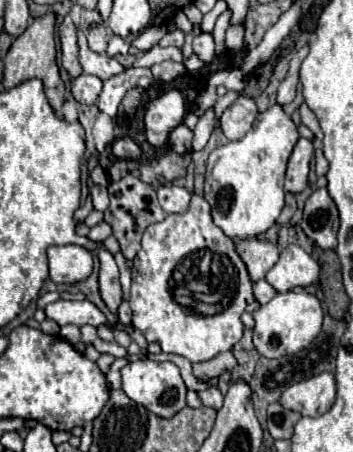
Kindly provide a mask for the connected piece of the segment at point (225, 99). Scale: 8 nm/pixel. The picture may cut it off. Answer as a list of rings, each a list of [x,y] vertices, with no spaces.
[[[228,90],[218,102],[216,102],[216,106],[214,106],[214,114],[216,114],[216,124],[214,124],[214,128],[220,128],[220,114],[236,100],[240,96],[240,92],[234,92],[234,90]]]

